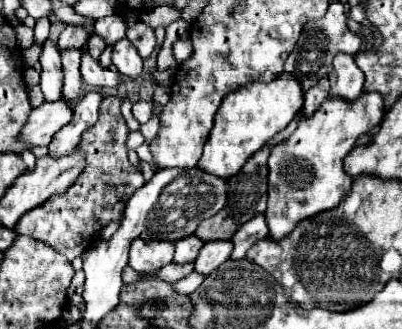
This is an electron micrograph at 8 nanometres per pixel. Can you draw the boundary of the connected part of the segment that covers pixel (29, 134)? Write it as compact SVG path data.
M65 98L57 102L45 102L43 106L31 112L29 122L23 128L21 140L27 144L27 148L49 146L55 132L59 132L65 124L69 124L71 118L73 118L73 108Z

